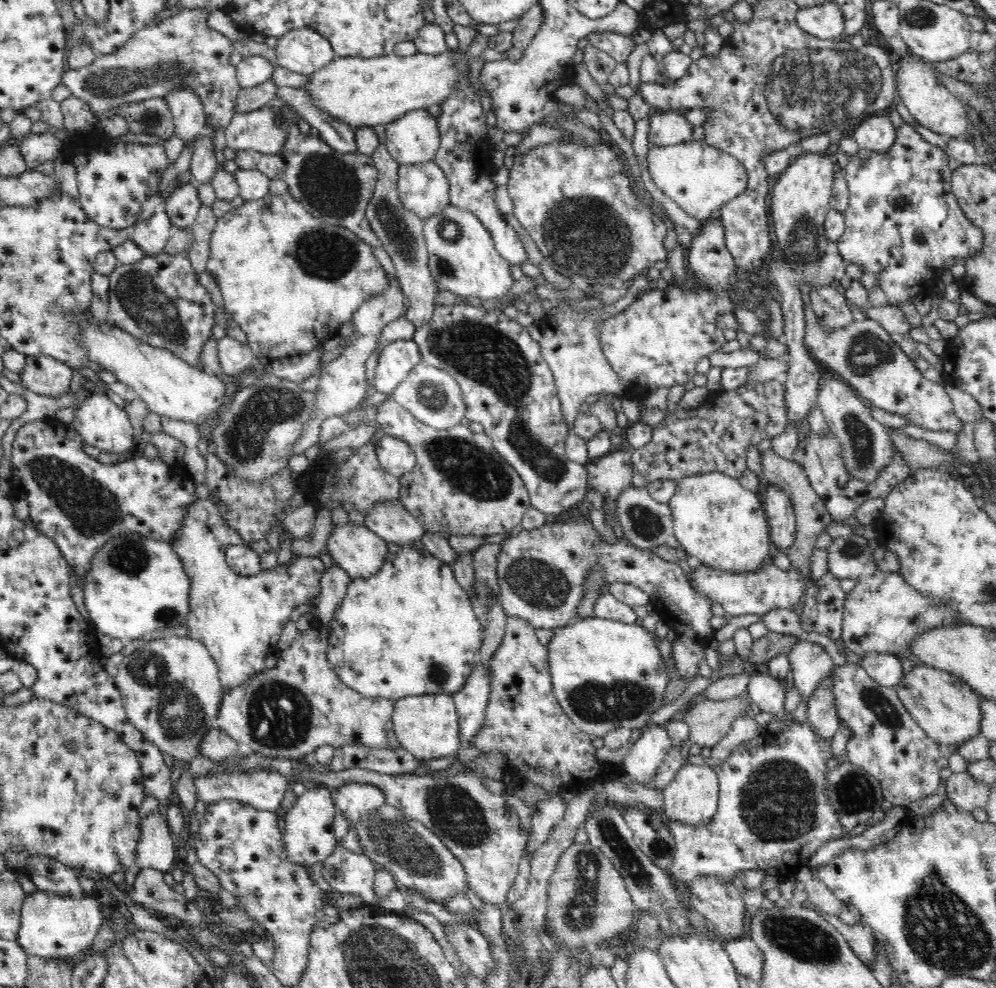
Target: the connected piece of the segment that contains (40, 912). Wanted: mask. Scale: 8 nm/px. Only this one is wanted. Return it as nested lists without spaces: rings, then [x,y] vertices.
[[[37,890],[25,898],[17,941],[32,954],[44,958],[76,959],[91,948],[107,912],[100,909],[94,895],[69,897],[52,891]]]

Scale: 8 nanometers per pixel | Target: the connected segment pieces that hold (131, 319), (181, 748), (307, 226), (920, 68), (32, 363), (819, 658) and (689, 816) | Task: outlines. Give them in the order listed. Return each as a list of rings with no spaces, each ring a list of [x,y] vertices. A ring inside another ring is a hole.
[[[182,252],[174,256],[159,253],[158,255],[146,256],[141,261],[135,262],[134,264],[121,264],[109,274],[109,277],[109,314],[112,315],[112,318],[119,329],[122,329],[124,332],[138,338],[138,341],[144,342],[154,348],[169,350],[172,354],[175,354],[178,358],[184,360],[184,362],[193,363],[194,366],[199,365],[198,361],[196,361],[196,358],[198,358],[199,347],[202,346],[202,342],[210,336],[210,331],[214,325],[214,304],[212,303],[212,299],[210,298],[208,291],[206,291],[206,288],[198,283],[197,274],[194,273],[194,269],[192,269],[190,259],[188,259],[186,252]]]
[[[167,634],[160,640],[150,640],[130,656],[123,658],[114,677],[122,691],[127,721],[148,742],[156,745],[162,754],[170,754],[184,764],[201,753],[201,744],[210,730],[218,728],[218,716],[224,695],[219,668],[204,644],[190,636]]]
[[[289,190],[284,194],[264,194],[262,198],[244,200],[241,206],[233,206],[224,216],[218,217],[212,230],[210,240],[210,256],[206,270],[217,282],[224,301],[225,308],[233,315],[240,328],[246,332],[247,345],[256,357],[279,359],[294,354],[304,354],[323,346],[330,338],[336,337],[340,326],[357,313],[362,304],[374,299],[384,298],[385,292],[391,287],[391,278],[385,272],[382,264],[374,255],[374,248],[366,243],[353,230],[348,230],[341,223],[330,223],[312,214]]]
[[[908,54],[898,56],[895,60],[895,89],[902,103],[908,108],[916,123],[941,136],[962,137],[967,131],[969,121],[964,104],[941,81],[931,64],[920,57]]]
[[[46,355],[28,357],[21,379],[26,388],[42,396],[60,398],[73,391],[73,368]]]
[[[797,640],[791,644],[787,658],[792,670],[793,684],[808,698],[822,676],[831,670],[832,660],[820,644]]]
[[[686,762],[675,774],[674,780],[663,788],[663,808],[670,820],[690,825],[692,829],[706,824],[717,813],[719,803],[719,778],[717,771],[708,764],[696,765]]]

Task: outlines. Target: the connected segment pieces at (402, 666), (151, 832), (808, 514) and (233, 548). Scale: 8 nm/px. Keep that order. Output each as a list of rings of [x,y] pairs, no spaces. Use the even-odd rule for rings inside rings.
[[[400,549],[397,553],[389,552],[389,557],[382,566],[380,572],[374,578],[368,580],[354,580],[348,588],[348,596],[344,598],[342,605],[331,621],[333,633],[329,636],[328,655],[330,663],[341,675],[341,679],[353,686],[362,694],[369,696],[382,695],[391,698],[393,701],[404,696],[419,694],[449,694],[457,693],[469,680],[474,667],[478,665],[479,653],[483,644],[484,626],[478,621],[477,612],[474,611],[474,599],[471,598],[455,580],[455,574],[451,565],[443,564],[434,555],[428,554],[425,549]]]
[[[154,810],[140,821],[140,836],[136,846],[135,865],[141,869],[150,868],[166,873],[174,868],[174,847],[172,831],[168,827],[164,810]]]
[[[772,449],[765,452],[763,457],[763,468],[765,469],[765,475],[770,484],[774,487],[778,487],[786,498],[790,499],[792,503],[792,510],[795,514],[796,534],[794,544],[789,548],[788,556],[791,560],[791,568],[798,573],[799,582],[803,584],[803,592],[799,597],[799,600],[795,603],[795,606],[790,609],[797,615],[799,622],[802,620],[804,614],[804,608],[806,608],[806,600],[808,598],[808,588],[815,582],[815,574],[811,567],[811,558],[813,550],[816,546],[816,540],[822,532],[826,531],[831,523],[831,516],[826,511],[826,505],[822,502],[820,496],[814,492],[809,478],[807,477],[805,469],[802,469],[802,465],[794,460],[786,460],[780,455],[776,455]]]
[[[227,543],[223,547],[226,564],[239,575],[258,578],[263,576],[261,555],[249,545],[242,543]]]

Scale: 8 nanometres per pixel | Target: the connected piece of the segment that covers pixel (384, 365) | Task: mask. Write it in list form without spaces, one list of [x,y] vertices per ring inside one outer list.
[[[413,338],[390,342],[378,356],[373,380],[375,389],[392,395],[407,374],[423,361],[420,347]]]

